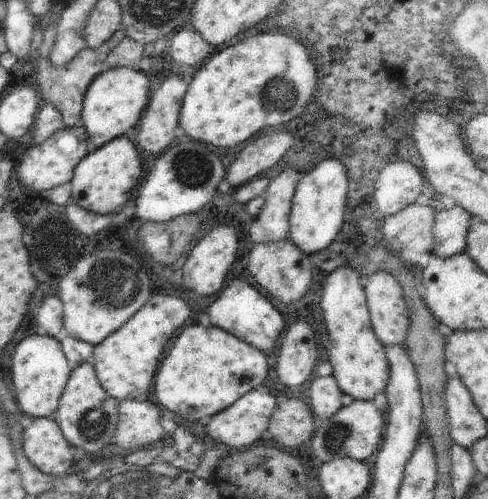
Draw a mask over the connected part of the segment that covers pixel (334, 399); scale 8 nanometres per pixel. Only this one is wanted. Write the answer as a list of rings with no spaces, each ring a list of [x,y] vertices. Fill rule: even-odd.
[[[334,375],[316,376],[304,388],[307,402],[317,420],[332,417],[342,406],[343,393]]]

